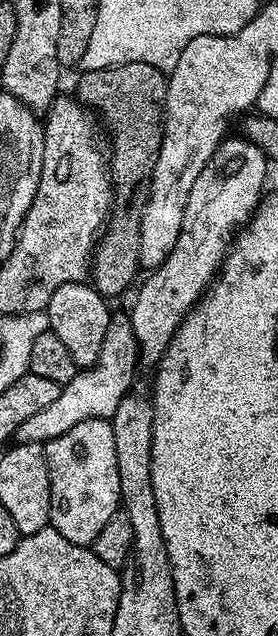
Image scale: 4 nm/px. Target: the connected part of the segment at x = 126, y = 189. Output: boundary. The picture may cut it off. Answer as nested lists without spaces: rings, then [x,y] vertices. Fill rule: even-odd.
[[[126,63],[116,65],[113,69],[90,69],[83,74],[84,78],[76,85],[75,96],[81,105],[87,105],[89,109],[98,114],[99,120],[104,121],[116,132],[116,150],[110,153],[110,176],[114,186],[114,201],[117,206],[128,205],[120,214],[117,212],[106,225],[106,232],[99,238],[98,244],[92,254],[90,262],[90,284],[97,289],[105,299],[120,297],[128,288],[133,288],[137,280],[136,269],[141,268],[140,263],[140,214],[139,204],[132,205],[136,201],[136,192],[140,195],[147,194],[150,188],[154,163],[160,154],[160,144],[164,134],[164,96],[168,90],[165,70],[158,67],[150,67],[150,63]]]

